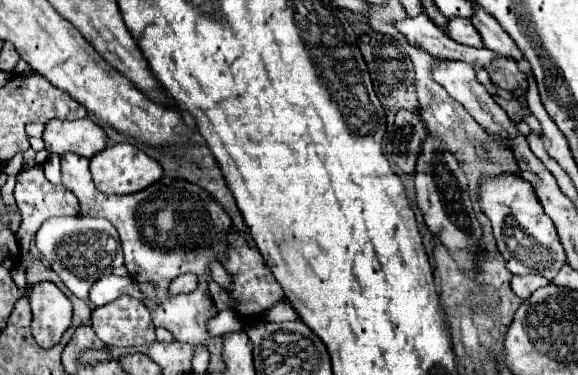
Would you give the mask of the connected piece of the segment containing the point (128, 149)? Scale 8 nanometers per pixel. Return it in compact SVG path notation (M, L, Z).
M119 142L109 144L105 150L91 158L91 174L97 190L103 194L133 194L155 184L163 176L163 168L159 166L159 162L143 154L143 150L139 150L137 146L129 142Z

